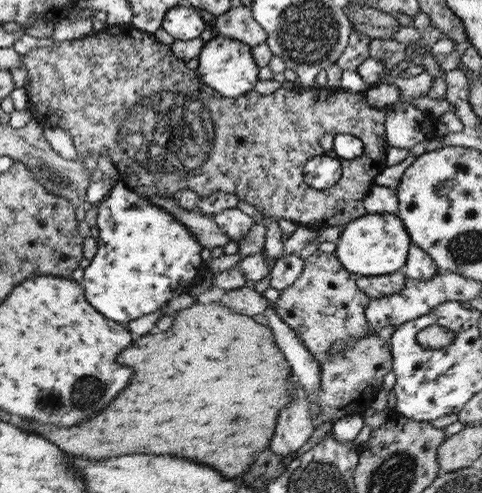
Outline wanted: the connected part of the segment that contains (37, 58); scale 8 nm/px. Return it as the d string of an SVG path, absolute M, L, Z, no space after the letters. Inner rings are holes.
M127 21L110 22L102 29L95 33L83 36L73 40L65 40L55 42L51 46L34 48L20 56L29 85L26 85L27 92L27 111L31 113L32 119L37 121L39 125L49 127L57 127L61 131L67 133L75 148L76 155L82 159L84 157L107 155L110 157L114 170L117 171L118 179L124 183L124 186L134 191L141 199L148 200L149 197L167 197L180 190L191 190L197 196L203 198L215 193L223 191L232 194L238 201L243 201L253 206L257 211L261 211L267 215L277 219L289 220L292 223L305 226L310 230L319 231L325 227L335 227L343 225L361 217L365 214L363 208L364 197L368 194L369 188L372 186L373 178L385 165L386 142L384 141L383 122L385 119L385 108L369 107L364 99L364 93L350 93L343 90L333 90L329 87L310 88L307 86L295 86L292 89L277 89L269 95L260 95L254 90L237 98L225 98L213 89L203 85L201 79L197 76L196 70L189 69L185 66L185 62L177 60L171 53L170 46L161 44L151 34L140 32L135 29ZM325 134L347 134L357 137L363 144L363 153L355 159L342 159L340 161L340 178L331 186L325 189L313 189L309 187L302 176L302 167L304 163L315 156L328 155L321 147L319 147L319 139Z

